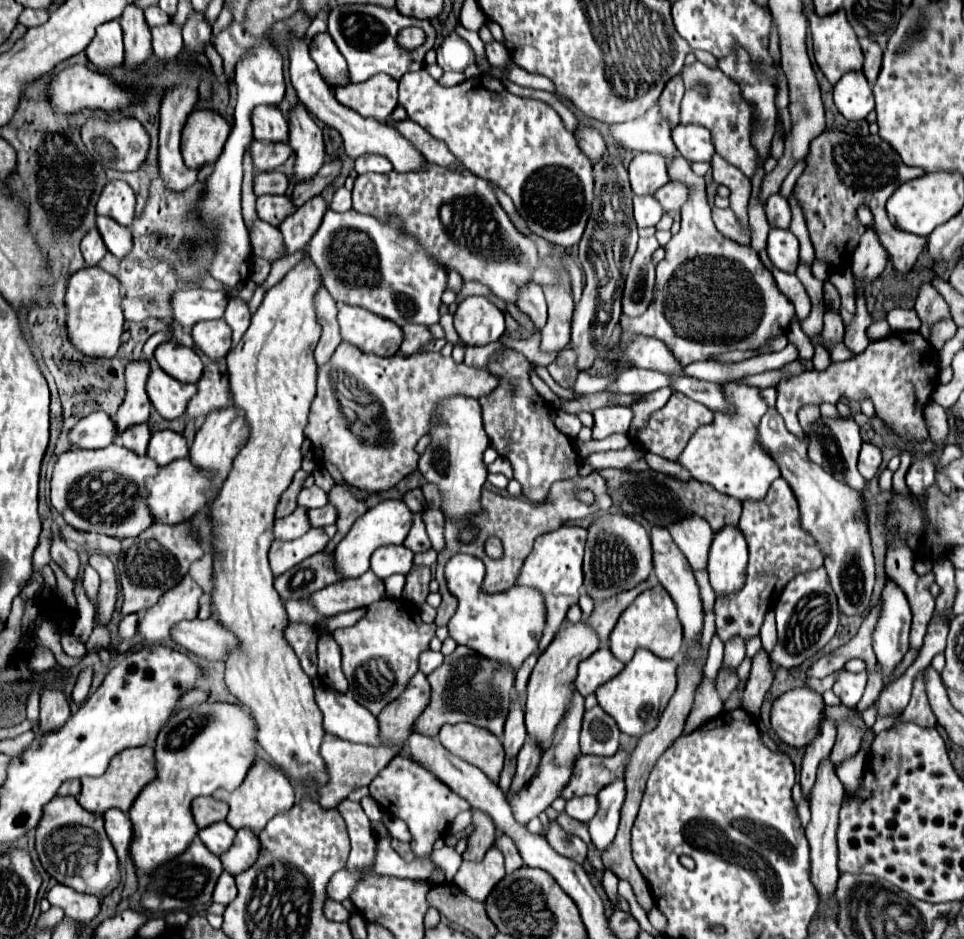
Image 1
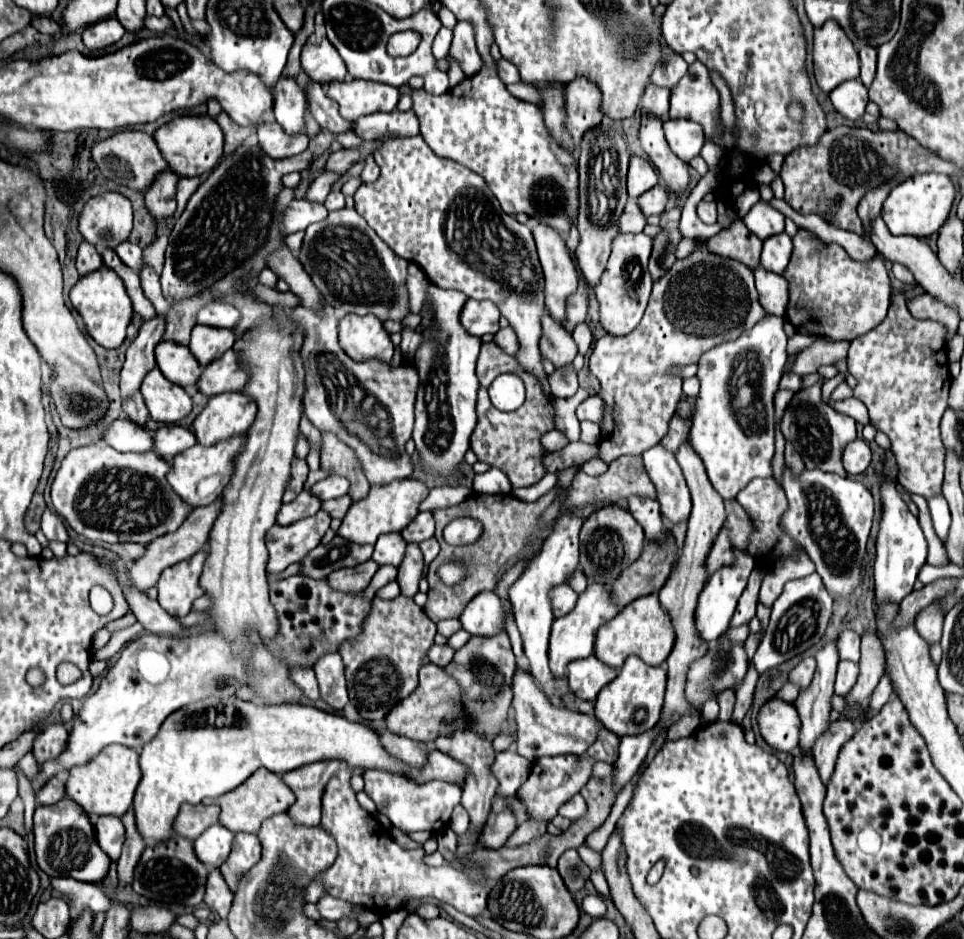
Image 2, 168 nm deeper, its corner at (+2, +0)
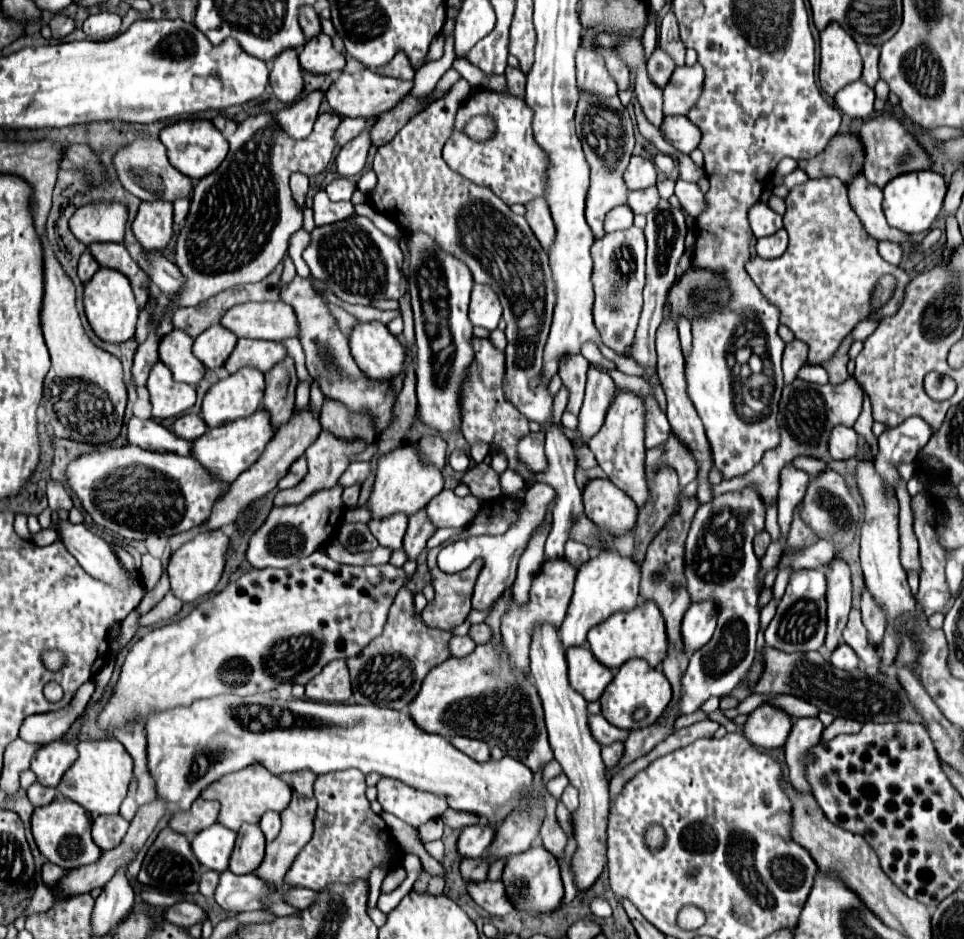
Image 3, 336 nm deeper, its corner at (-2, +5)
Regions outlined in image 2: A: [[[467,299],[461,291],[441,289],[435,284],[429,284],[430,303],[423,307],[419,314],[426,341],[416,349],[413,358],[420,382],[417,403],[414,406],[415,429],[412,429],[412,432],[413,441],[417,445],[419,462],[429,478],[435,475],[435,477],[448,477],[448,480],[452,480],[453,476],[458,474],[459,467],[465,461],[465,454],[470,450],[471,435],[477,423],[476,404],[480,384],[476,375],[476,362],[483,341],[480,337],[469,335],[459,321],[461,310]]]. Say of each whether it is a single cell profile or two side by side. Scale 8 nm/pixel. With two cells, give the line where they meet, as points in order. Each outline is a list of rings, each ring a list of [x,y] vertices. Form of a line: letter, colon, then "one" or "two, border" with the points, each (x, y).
A: one

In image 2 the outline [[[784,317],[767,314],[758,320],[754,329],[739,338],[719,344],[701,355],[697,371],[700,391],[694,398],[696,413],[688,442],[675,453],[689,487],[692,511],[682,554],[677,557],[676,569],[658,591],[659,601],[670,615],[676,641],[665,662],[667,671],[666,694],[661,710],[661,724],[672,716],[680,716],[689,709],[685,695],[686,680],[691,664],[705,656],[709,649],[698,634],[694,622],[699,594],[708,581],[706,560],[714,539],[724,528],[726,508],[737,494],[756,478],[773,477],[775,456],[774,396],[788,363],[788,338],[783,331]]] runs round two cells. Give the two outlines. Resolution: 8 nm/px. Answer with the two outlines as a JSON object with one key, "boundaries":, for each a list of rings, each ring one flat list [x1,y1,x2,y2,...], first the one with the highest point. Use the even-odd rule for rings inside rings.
{"boundaries":[[[767,314,758,320,754,329,743,333,739,338,705,351,698,362,699,370,696,376,700,381,700,391,694,398,696,413,688,443,701,458,711,485,727,504,735,502,737,494,745,489,751,480,773,477,772,461,776,448,774,396,788,363,788,338,783,331,783,319,784,317]],[[688,442,682,444,677,453,675,453,675,457,677,458,679,466,681,466,681,470,683,470,687,487,689,487,692,511,688,519,687,534,684,540,685,544,682,548,682,554,675,560,677,562,676,569,671,572,665,585,658,591,661,606,668,611,676,633,673,650,671,650,665,662,667,685,664,705,661,710,661,724,667,723,676,714,682,716,689,709,689,703,684,690,688,671,691,668,691,664,696,663,696,661,701,659,701,656,705,656,709,649,708,642,705,642,698,634,694,622,694,613,697,610,699,594,708,581,706,560,709,557,710,548,713,548,714,539,717,538,721,528,724,528,726,508,728,505,721,498,721,495,718,495,713,485,711,485,701,458,697,456]]]}

